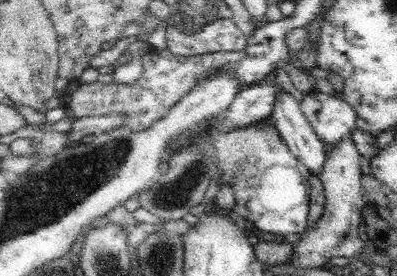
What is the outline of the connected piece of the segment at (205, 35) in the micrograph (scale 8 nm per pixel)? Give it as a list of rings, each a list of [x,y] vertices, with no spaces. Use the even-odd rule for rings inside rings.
[[[232,18],[217,19],[203,26],[196,34],[183,34],[177,28],[166,29],[167,49],[175,55],[200,56],[217,52],[236,52],[247,45],[247,36],[235,26]]]

